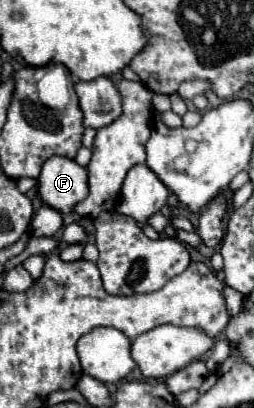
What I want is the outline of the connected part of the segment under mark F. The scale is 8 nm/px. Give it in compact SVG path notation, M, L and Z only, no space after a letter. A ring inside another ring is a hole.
M51 156L39 176L39 194L51 208L69 214L87 194L87 170L75 160Z

